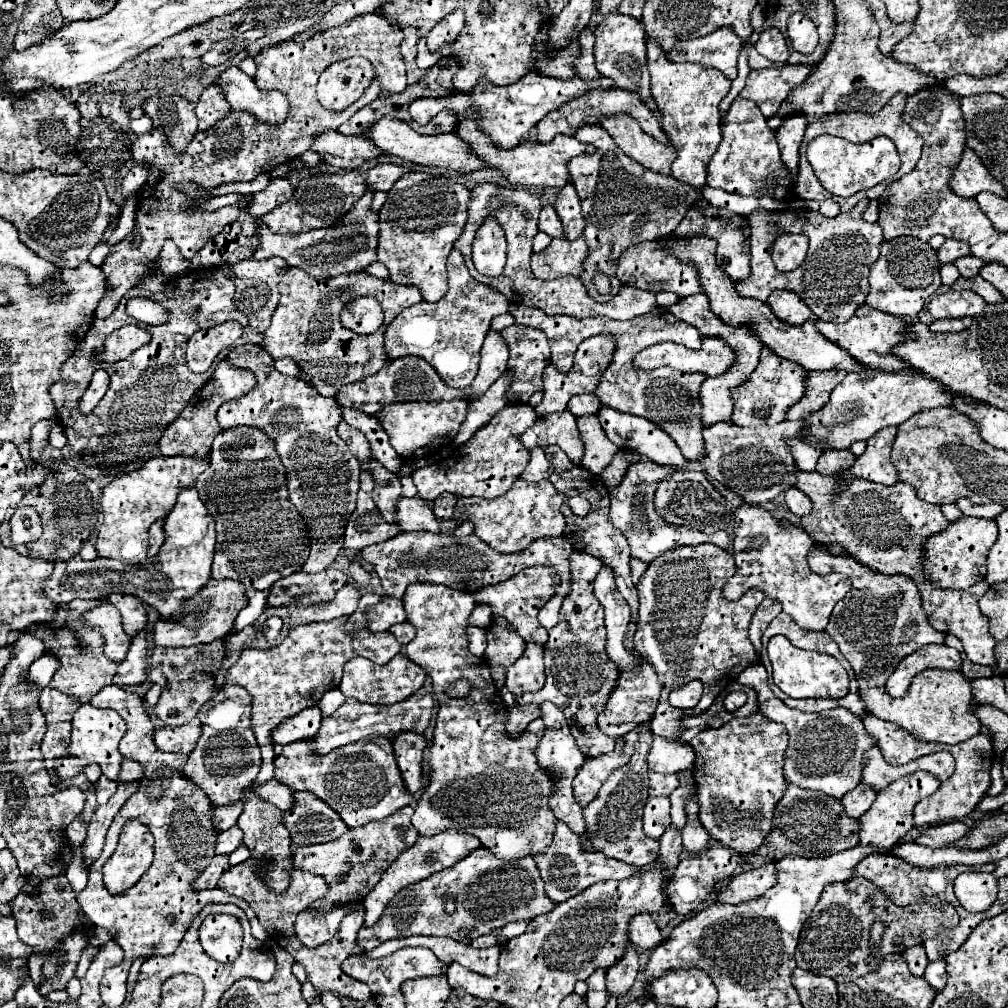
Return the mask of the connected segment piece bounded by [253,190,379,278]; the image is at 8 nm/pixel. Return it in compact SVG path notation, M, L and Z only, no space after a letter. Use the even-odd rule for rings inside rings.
M367 190L363 198L351 208L351 212L344 216L341 224L297 236L277 234L271 232L265 224L261 224L257 228L259 246L255 248L253 258L265 260L279 256L287 260L289 266L297 266L307 274L311 274L313 278L331 278L347 272L363 272L367 264L375 262L375 246L377 246L377 230L379 230L379 218L377 214L371 212L371 200L373 200L373 192Z

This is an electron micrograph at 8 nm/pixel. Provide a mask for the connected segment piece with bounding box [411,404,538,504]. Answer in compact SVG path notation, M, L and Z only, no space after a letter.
M529 404L503 408L491 418L489 424L479 428L473 434L473 438L467 440L463 446L453 448L433 464L419 468L411 474L417 486L417 496L429 504L443 492L477 498L503 496L529 462L529 450L525 450L523 444L519 442L519 434L523 434L525 428L530 428L537 418L537 413Z

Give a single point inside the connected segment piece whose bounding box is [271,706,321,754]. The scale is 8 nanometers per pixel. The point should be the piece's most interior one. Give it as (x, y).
(304, 725)

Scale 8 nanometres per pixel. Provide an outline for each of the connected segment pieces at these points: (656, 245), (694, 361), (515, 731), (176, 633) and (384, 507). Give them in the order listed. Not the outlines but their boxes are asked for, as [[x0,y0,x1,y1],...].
[[617,240,701,298],[633,336,733,376],[507,704,539,736],[153,578,247,646],[373,478,401,524]]

